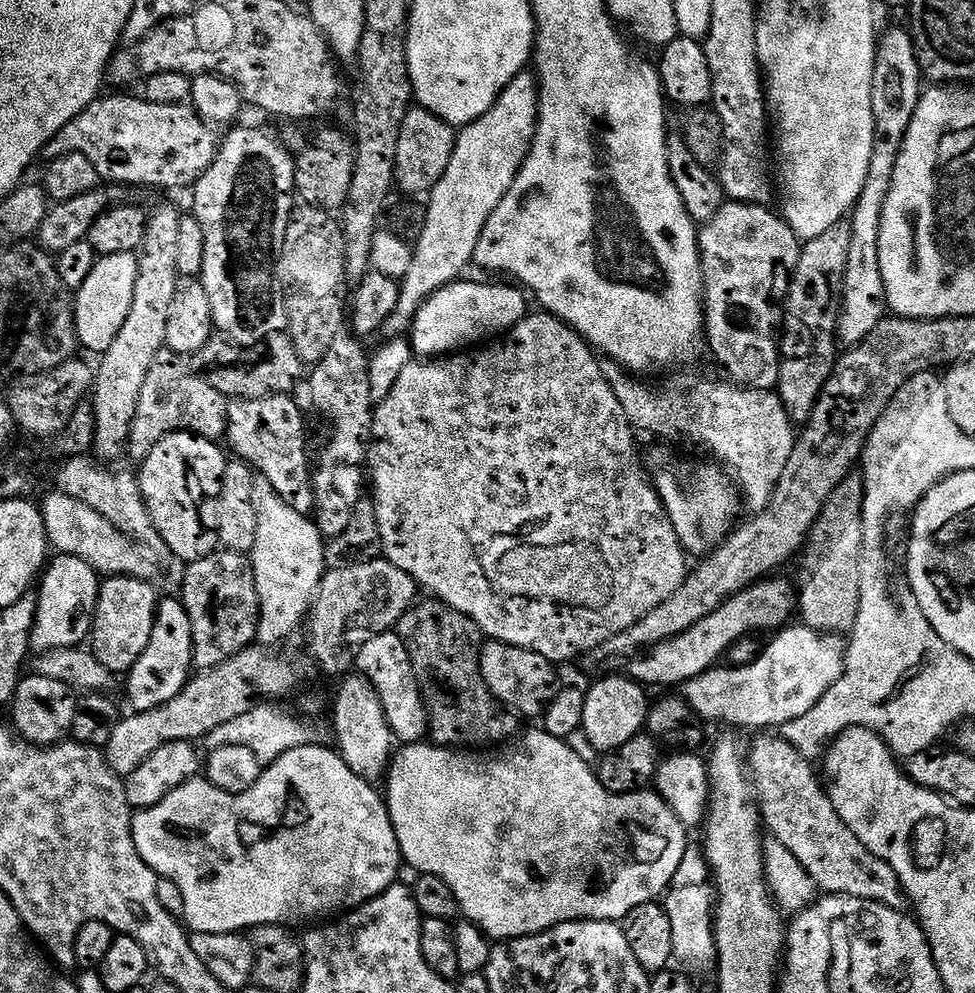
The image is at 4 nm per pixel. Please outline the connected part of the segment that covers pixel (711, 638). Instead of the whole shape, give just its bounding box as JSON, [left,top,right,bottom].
[626,578,798,686]

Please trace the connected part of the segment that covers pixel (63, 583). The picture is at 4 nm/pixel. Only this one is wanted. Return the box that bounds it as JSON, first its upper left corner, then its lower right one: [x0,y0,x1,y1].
[32,554,102,650]

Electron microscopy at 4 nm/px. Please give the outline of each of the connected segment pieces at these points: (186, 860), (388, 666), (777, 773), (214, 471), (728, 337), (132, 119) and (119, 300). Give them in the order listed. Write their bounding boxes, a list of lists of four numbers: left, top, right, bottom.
[[132,744,402,933],[354,630,429,745],[746,734,906,909],[138,432,226,562],[698,202,802,390],[42,95,218,188],[74,252,139,354]]

